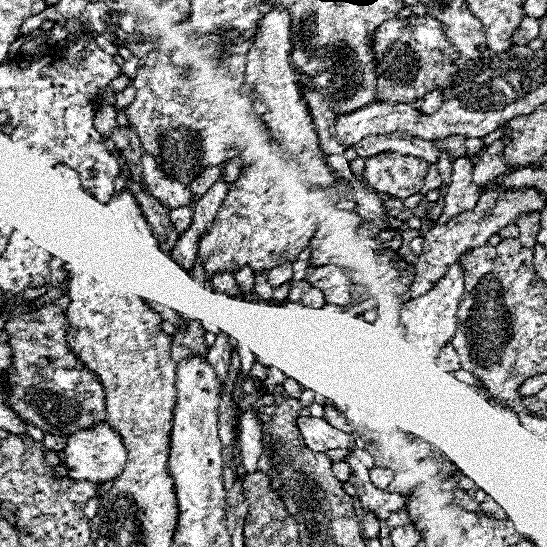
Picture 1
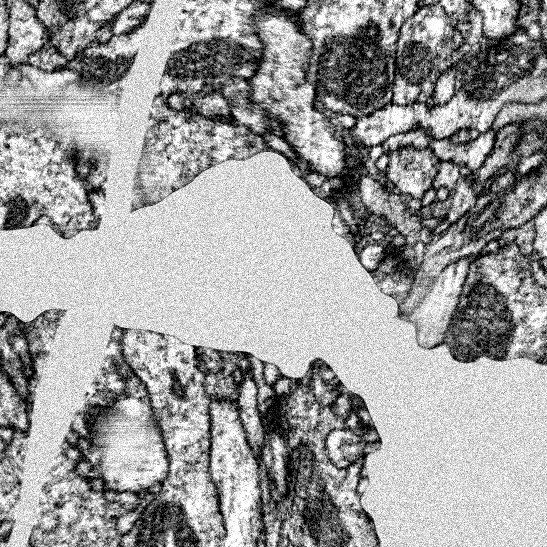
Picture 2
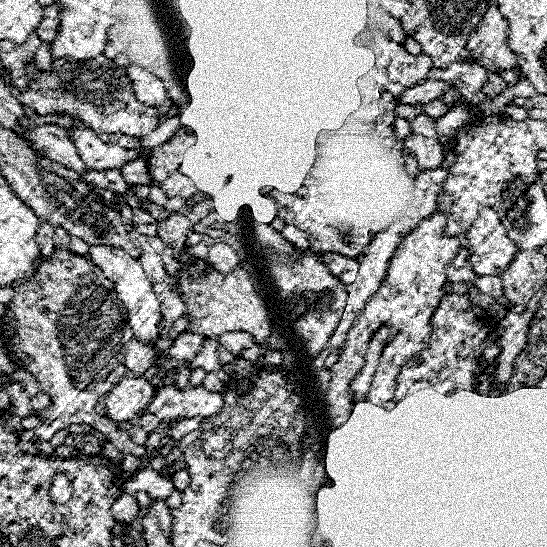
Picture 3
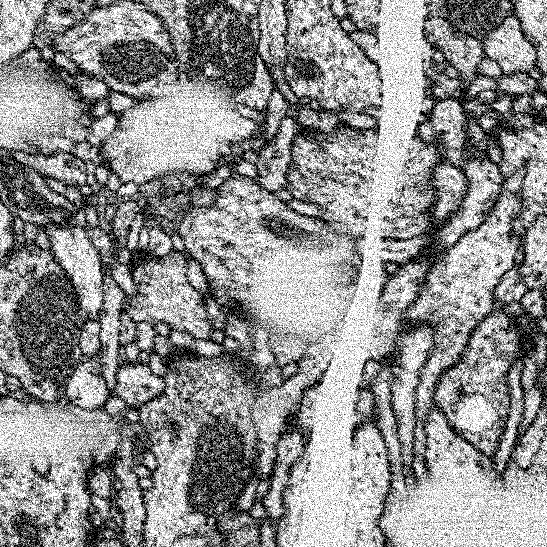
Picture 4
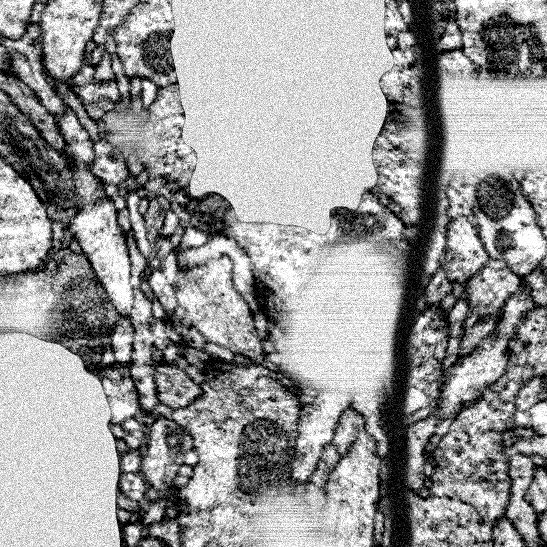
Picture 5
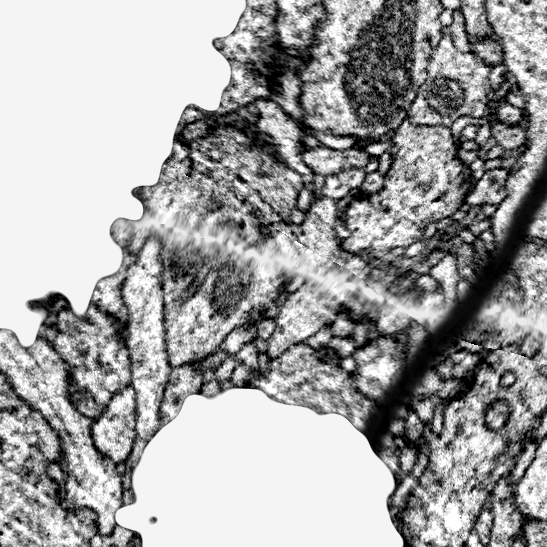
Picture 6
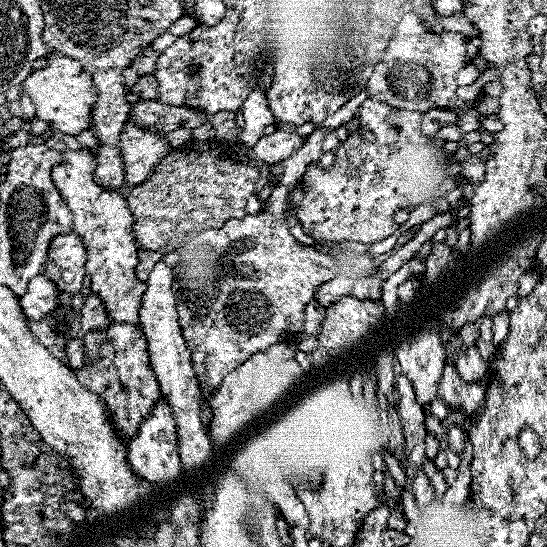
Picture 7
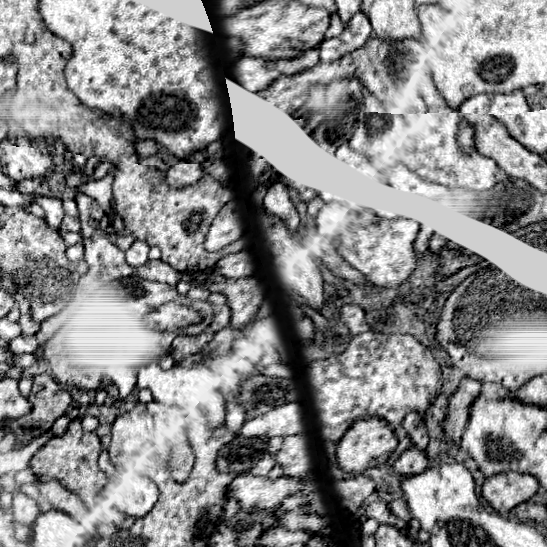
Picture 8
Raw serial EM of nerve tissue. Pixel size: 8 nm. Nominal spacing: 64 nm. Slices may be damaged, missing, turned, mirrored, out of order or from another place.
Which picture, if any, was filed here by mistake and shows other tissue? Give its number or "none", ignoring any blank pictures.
8

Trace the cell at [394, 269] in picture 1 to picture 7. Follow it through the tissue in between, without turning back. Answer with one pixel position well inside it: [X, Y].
[355, 324]

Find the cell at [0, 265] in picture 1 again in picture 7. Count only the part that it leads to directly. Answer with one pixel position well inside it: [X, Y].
[66, 262]

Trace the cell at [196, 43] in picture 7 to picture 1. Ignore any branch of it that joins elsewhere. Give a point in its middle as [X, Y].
[224, 12]

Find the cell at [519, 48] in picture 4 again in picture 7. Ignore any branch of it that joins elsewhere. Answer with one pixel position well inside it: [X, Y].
[61, 93]

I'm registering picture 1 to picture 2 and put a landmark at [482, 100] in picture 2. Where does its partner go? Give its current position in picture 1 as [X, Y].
[483, 111]

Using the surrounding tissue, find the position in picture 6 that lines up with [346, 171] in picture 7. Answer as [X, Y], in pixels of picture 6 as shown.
[393, 183]

